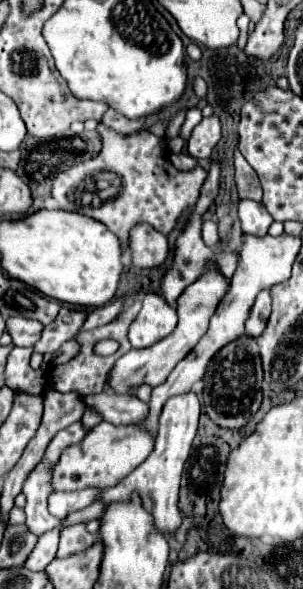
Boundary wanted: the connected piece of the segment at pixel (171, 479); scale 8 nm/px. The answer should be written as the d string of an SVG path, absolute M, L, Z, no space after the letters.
M188 393L184 397L174 397L172 401L168 401L168 405L164 405L164 413L160 417L160 431L158 431L158 437L156 437L154 451L122 483L114 485L112 489L100 491L96 501L102 501L102 503L110 503L114 499L116 501L120 501L120 499L126 501L130 497L130 493L136 491L140 495L144 507L154 515L154 523L156 523L156 527L160 531L172 533L174 529L178 529L180 523L182 523L180 511L178 511L180 475L182 475L184 463L186 463L186 459L190 455L192 441L196 437L198 417L200 417L200 401L198 401L196 393Z

